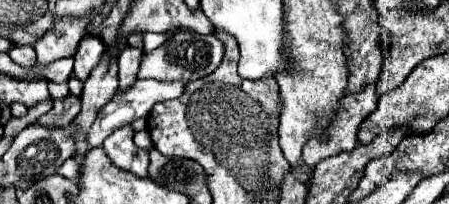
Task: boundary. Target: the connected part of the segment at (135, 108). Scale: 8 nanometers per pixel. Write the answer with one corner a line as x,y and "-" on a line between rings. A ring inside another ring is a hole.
137,79
133,87
129,87
125,93
115,93
115,97
103,107
103,113
99,113
99,117
95,119
95,125
91,127
91,147
99,147
107,135
111,135
115,129
129,125
131,121
139,119
139,117
147,117
149,111
153,109
155,103
163,103
169,99
177,99
181,97
181,93
185,91
185,81
157,81
157,79

